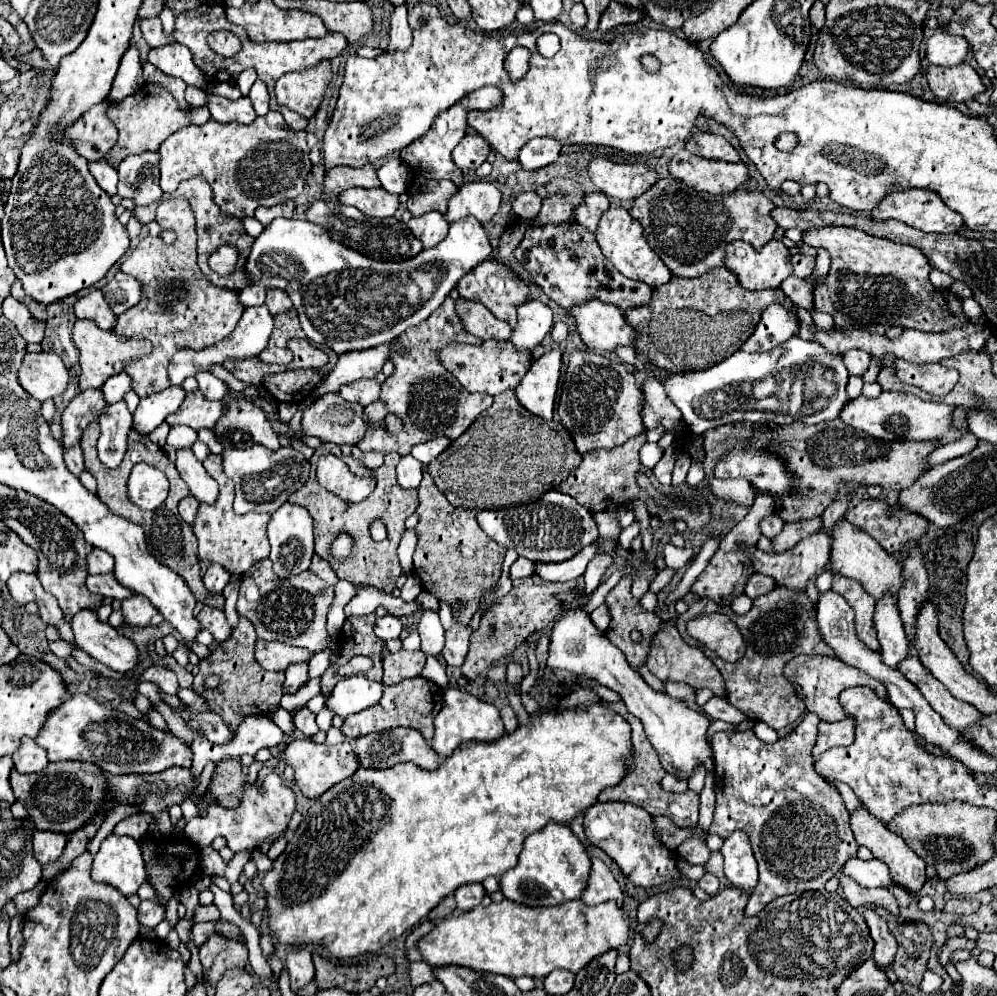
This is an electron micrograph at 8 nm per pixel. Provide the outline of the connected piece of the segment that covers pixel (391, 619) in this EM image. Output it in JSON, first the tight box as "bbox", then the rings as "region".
{"bbox":[375,614,403,640],"region":[[[385,614],[383,618],[377,618],[377,622],[375,622],[375,634],[381,640],[401,638],[401,632],[403,632],[403,622],[391,614]]]}

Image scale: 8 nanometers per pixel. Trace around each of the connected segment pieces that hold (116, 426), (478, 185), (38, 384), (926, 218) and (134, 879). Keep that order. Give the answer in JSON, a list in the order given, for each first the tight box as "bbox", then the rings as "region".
[{"bbox":[97,400,133,468],"region":[[[123,400],[109,404],[101,414],[99,426],[101,426],[101,434],[97,440],[99,460],[107,468],[117,468],[127,452],[127,434],[133,428],[133,414],[129,412]]]},{"bbox":[445,182,501,222],"region":[[[469,182],[459,188],[459,192],[449,200],[449,210],[445,214],[447,222],[455,222],[465,216],[475,216],[479,222],[489,222],[501,204],[501,190],[493,182]]]},{"bbox":[19,352,67,402],"region":[[[27,352],[19,368],[19,384],[39,402],[63,394],[67,380],[67,368],[63,366],[63,360],[53,352]]]},{"bbox":[871,188,965,234],"region":[[[905,188],[905,190],[895,190],[889,192],[873,210],[871,210],[875,220],[899,220],[905,222],[913,228],[919,228],[923,232],[939,232],[939,234],[953,234],[965,228],[963,218],[959,216],[959,212],[951,212],[951,208],[947,208],[947,204],[943,204],[943,200],[939,200],[937,192],[925,190],[925,188]]]},{"bbox":[91,834,145,896],"region":[[[109,834],[95,854],[91,878],[95,882],[107,882],[119,888],[119,892],[125,896],[135,894],[145,882],[139,842],[131,836]]]}]

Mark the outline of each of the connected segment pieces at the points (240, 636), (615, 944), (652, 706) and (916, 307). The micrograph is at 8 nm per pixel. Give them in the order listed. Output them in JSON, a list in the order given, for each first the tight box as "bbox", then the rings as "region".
[{"bbox":[193,618,283,730],"region":[[[239,618],[237,628],[233,630],[231,638],[223,644],[219,644],[219,648],[215,648],[207,658],[199,660],[199,672],[195,674],[195,682],[193,688],[201,690],[203,688],[203,680],[207,680],[207,676],[217,674],[219,680],[223,680],[223,684],[219,684],[219,688],[203,688],[205,694],[203,698],[209,702],[209,708],[223,708],[223,714],[219,714],[227,724],[233,726],[233,730],[237,730],[237,726],[243,722],[245,716],[249,714],[265,714],[265,708],[275,708],[281,700],[281,686],[283,686],[283,674],[279,672],[265,672],[259,662],[253,656],[255,650],[255,630],[253,624],[247,618]]]},{"bbox":[417,900,629,978],"region":[[[503,900],[487,908],[473,908],[463,916],[441,920],[431,934],[417,942],[417,950],[433,968],[463,966],[509,978],[545,978],[557,968],[577,974],[595,956],[611,948],[621,948],[627,936],[629,920],[615,902],[587,906],[581,900],[569,900],[561,906],[531,908]]]},{"bbox":[546,610,713,778],"region":[[[569,610],[559,622],[555,622],[546,665],[553,670],[561,669],[589,676],[601,686],[619,692],[627,710],[643,722],[645,734],[653,744],[655,752],[659,754],[661,766],[667,772],[679,778],[689,778],[697,764],[703,764],[707,770],[713,770],[713,752],[705,740],[705,732],[711,722],[697,710],[691,710],[685,702],[655,692],[651,686],[645,684],[643,678],[637,676],[637,672],[631,672],[631,666],[627,664],[623,652],[597,632],[597,628],[591,624],[589,616],[583,610]]]},{"bbox":[803,228,967,334],"region":[[[819,228],[807,230],[803,242],[815,248],[827,248],[831,254],[831,270],[823,286],[815,290],[815,310],[827,312],[835,320],[835,328],[863,328],[863,332],[885,334],[891,326],[915,328],[925,332],[947,332],[953,328],[967,326],[961,298],[951,290],[939,290],[929,280],[929,260],[915,246],[901,246],[885,238],[875,238],[855,228]]]}]

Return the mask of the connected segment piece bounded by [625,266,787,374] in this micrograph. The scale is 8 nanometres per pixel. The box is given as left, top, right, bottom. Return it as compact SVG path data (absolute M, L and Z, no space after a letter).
M723 266L723 268L713 268L711 272L699 278L673 276L667 284L653 290L651 304L627 310L625 316L627 322L637 330L637 342L639 342L637 352L645 354L649 362L655 364L657 368L669 374L681 374L689 370L707 370L709 366L715 366L733 352L737 352L741 344L753 334L765 306L775 300L787 302L787 296L781 290L759 290L759 292L743 290L735 272Z

